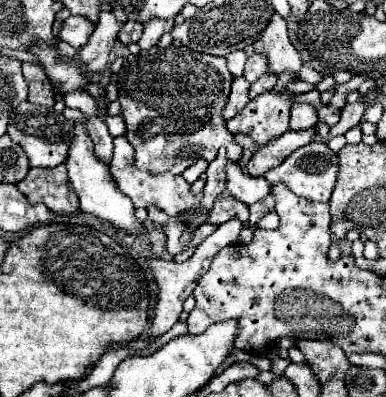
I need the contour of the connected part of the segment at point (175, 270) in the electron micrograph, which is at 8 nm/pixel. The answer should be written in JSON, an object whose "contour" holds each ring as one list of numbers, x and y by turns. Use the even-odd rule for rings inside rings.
{"contour":[[234,216,230,218,228,222,220,224,196,250,194,254,184,262,184,264,176,264,176,262,164,262,164,260,158,260,150,254,150,268,154,272,154,280,158,282,160,286,160,294,158,294,158,306,154,310,154,324,152,324,152,336,160,336,164,332,168,332,180,318,182,314,182,304,184,300,194,292,196,288,196,282,200,280,200,276,210,268,214,256,224,248,224,246,230,246,230,244,236,244,238,242,238,236,240,236,240,230,242,230,242,222]]}

